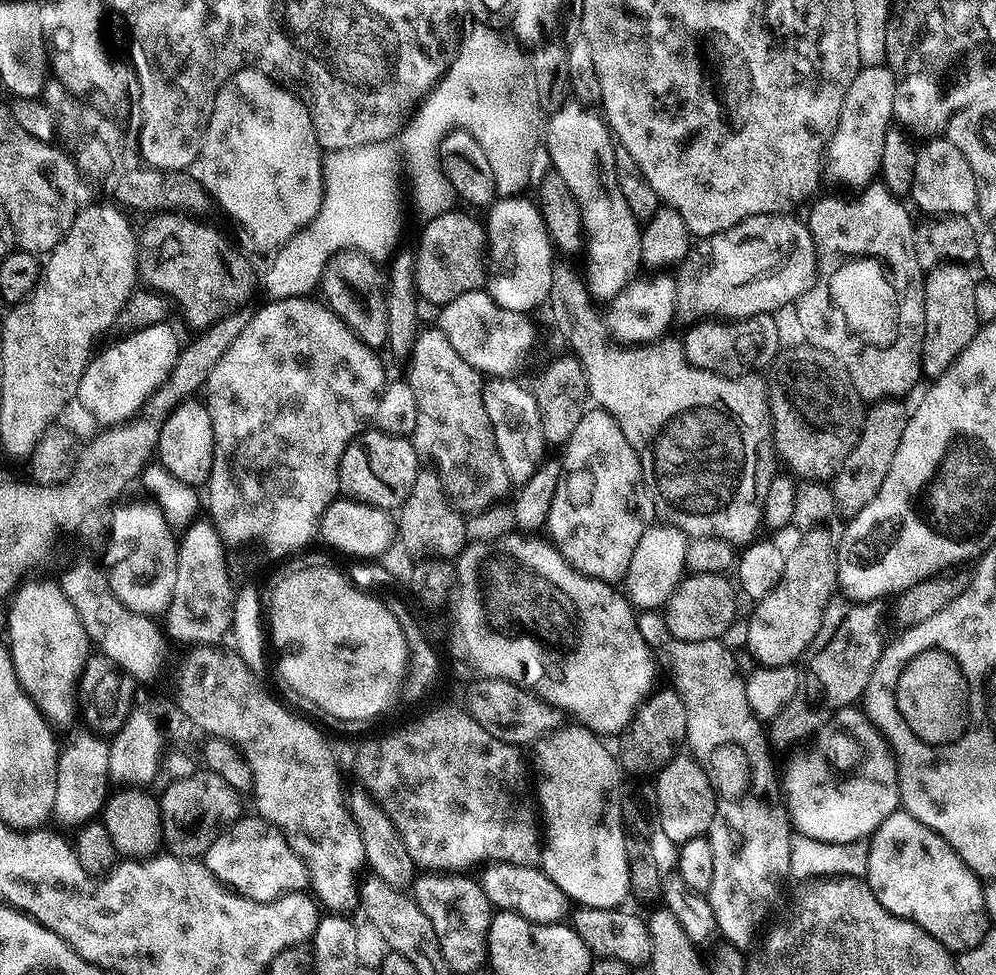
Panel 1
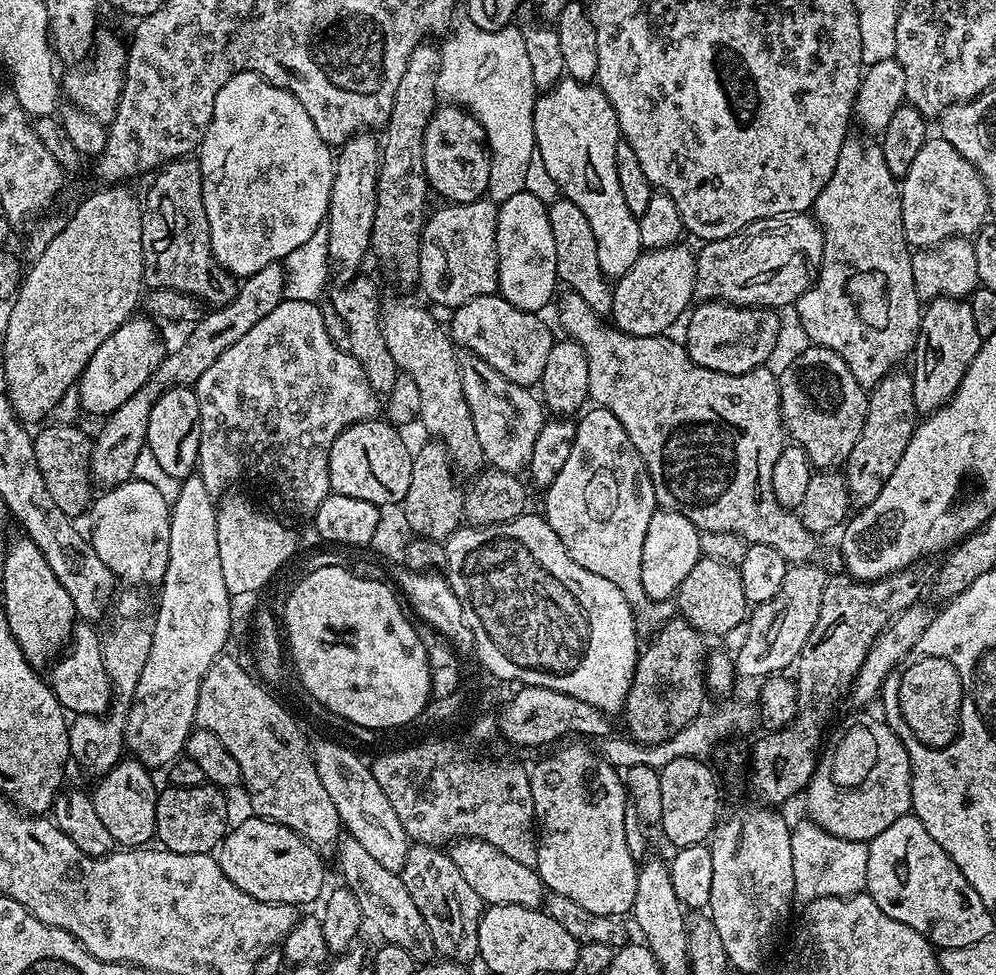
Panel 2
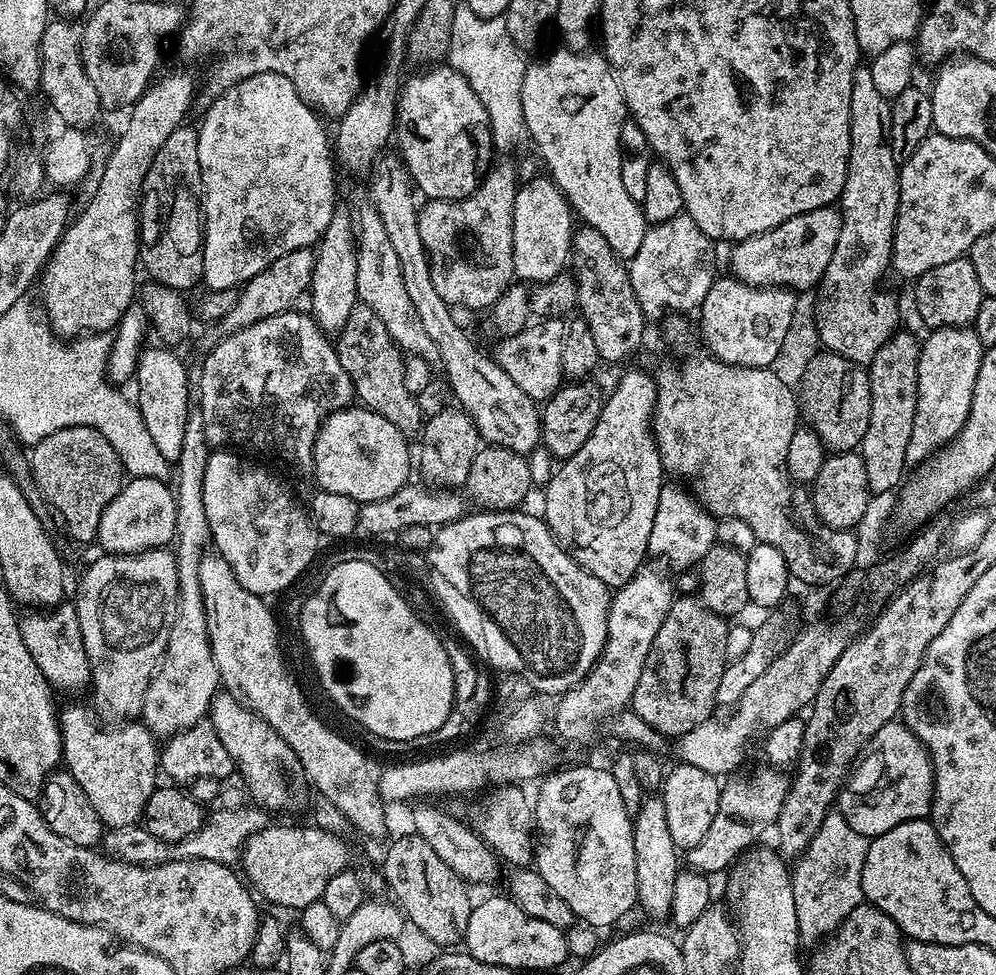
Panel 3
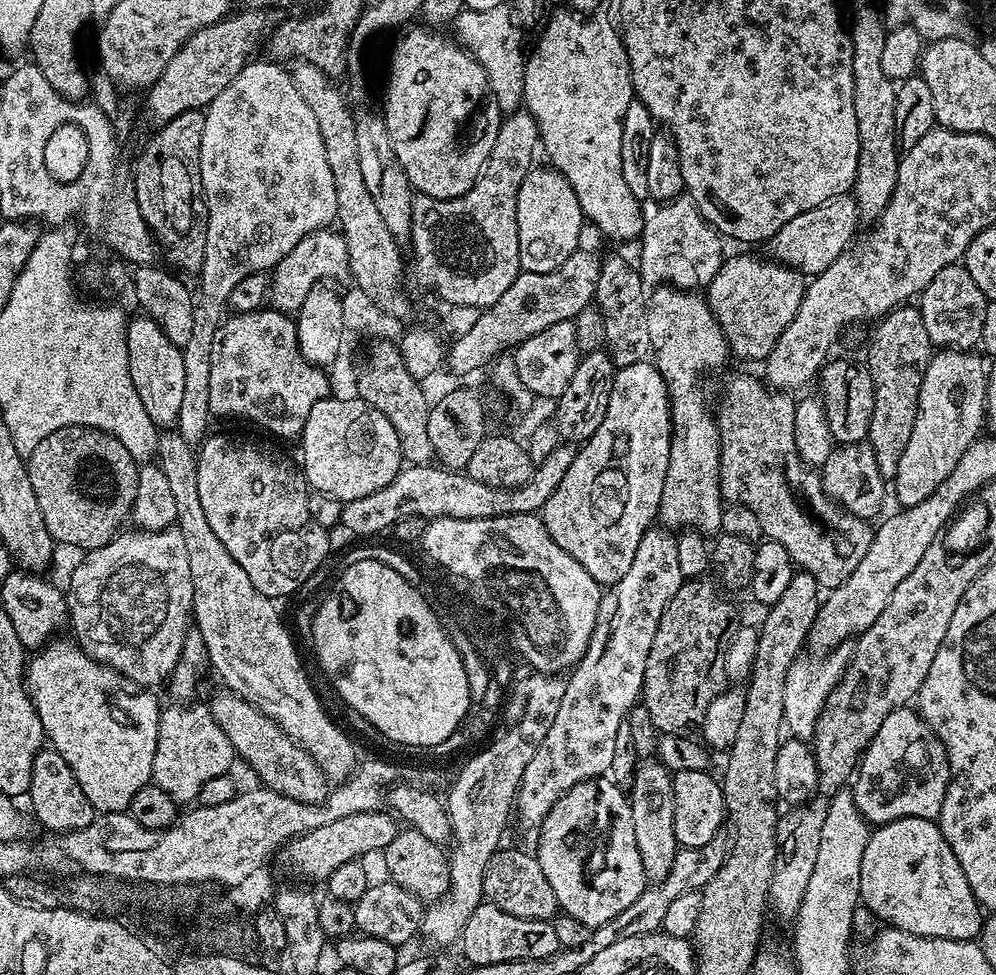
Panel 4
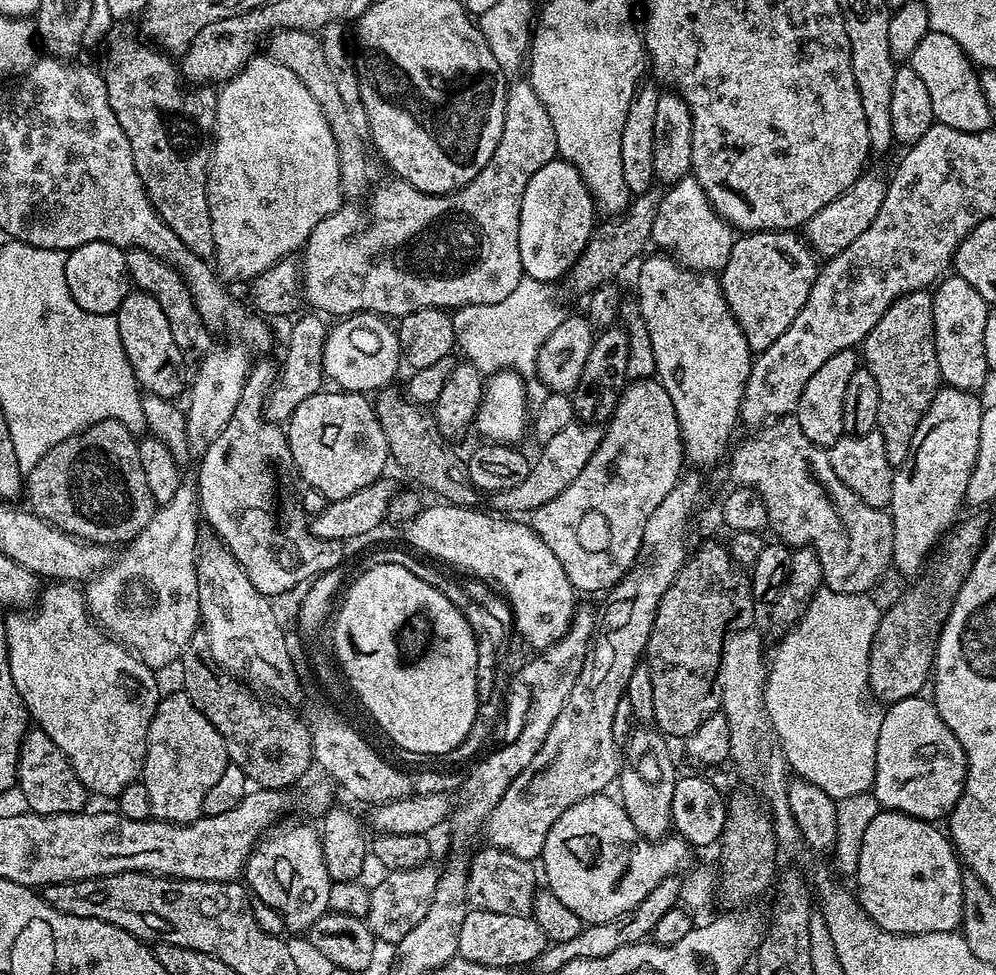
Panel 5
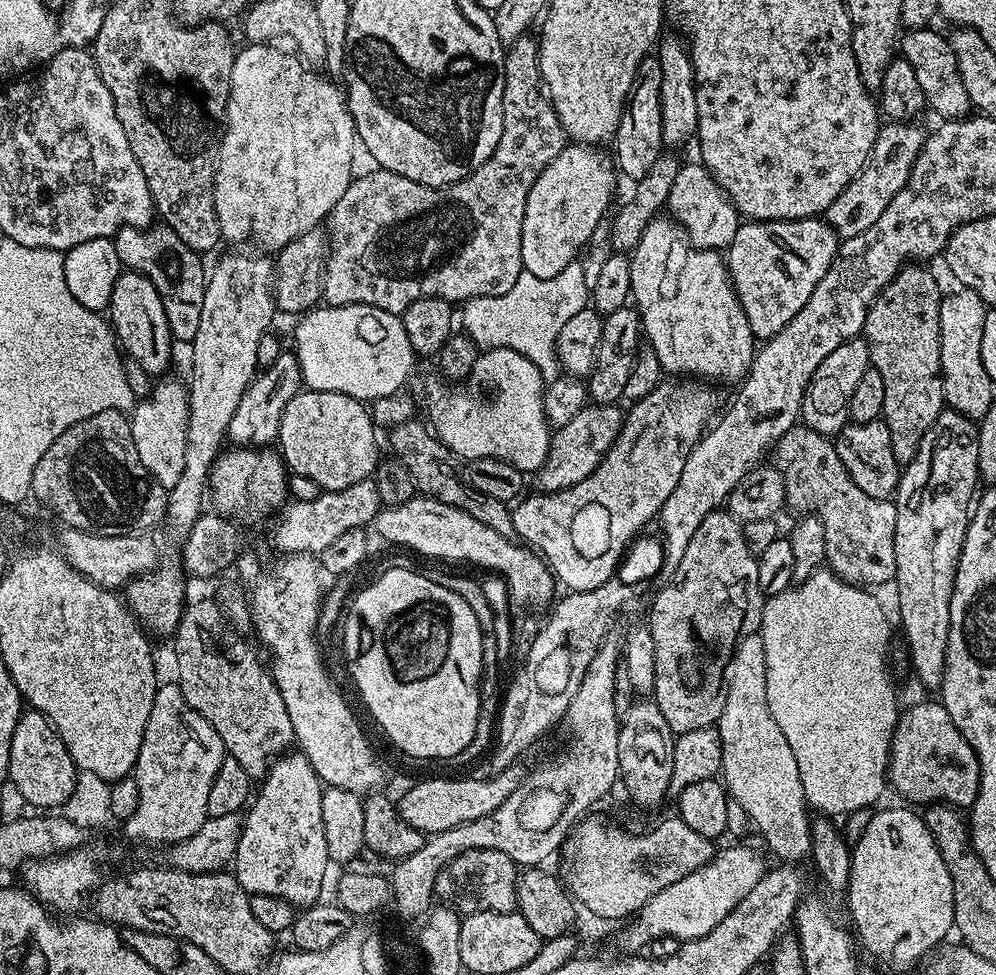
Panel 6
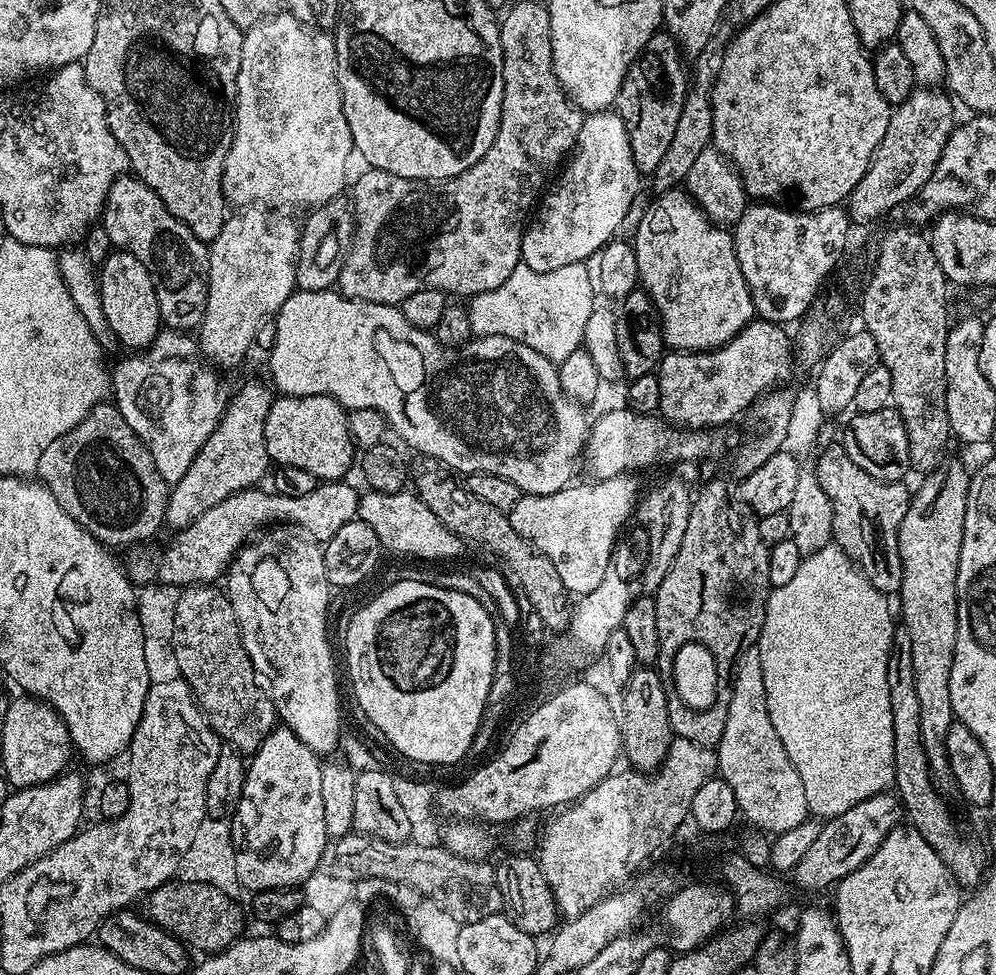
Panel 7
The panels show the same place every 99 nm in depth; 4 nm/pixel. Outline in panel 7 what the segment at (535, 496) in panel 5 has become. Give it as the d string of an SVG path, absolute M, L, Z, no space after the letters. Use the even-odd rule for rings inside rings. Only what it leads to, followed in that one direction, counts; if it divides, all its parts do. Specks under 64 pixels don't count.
M627 406L621 408L612 408L609 412L601 414L597 420L591 421L588 430L588 440L584 444L582 453L583 467L588 467L588 472L593 481L614 478L629 473L632 468L646 468L655 460L708 460L711 456L716 456L724 447L728 440L723 436L720 430L681 430L673 426L667 420L656 414L645 414L643 412L634 412Z

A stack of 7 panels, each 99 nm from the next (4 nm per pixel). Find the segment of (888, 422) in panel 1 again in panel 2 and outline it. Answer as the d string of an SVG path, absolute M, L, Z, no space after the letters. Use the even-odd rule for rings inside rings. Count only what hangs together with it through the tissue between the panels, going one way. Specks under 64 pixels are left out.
M893 370L868 392L868 409L862 434L858 434L858 442L854 442L854 450L850 450L850 458L842 465L850 502L857 509L870 506L870 502L882 494L882 486L890 482L890 474L894 474L898 462L902 462L906 446L910 446L917 423L911 375L907 371L904 373L904 370Z

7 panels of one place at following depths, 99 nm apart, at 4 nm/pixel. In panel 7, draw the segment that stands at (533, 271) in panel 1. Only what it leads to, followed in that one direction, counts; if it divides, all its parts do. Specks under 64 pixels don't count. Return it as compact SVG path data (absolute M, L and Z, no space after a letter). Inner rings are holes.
M609 110L585 115L582 130L578 130L576 147L572 149L570 159L563 165L555 180L543 193L530 223L524 229L520 258L523 264L530 266L530 270L549 272L558 270L558 266L591 261L600 249L619 233L616 231L619 230L620 223L627 218L628 211L640 192L642 180L642 174L634 166L634 156L630 154L630 138L626 138L626 126L619 112Z

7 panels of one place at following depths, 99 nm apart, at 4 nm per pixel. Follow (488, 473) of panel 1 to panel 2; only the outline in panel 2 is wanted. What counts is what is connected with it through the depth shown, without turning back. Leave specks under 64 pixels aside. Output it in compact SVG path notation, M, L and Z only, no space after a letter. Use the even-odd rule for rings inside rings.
M400 296L383 301L382 327L385 349L394 358L397 369L414 378L422 394L419 423L424 424L425 430L432 435L429 437L444 445L453 465L461 473L479 473L486 464L484 451L478 442L478 430L474 430L474 418L462 390L460 357L449 329L445 325L443 328L426 309L407 304Z

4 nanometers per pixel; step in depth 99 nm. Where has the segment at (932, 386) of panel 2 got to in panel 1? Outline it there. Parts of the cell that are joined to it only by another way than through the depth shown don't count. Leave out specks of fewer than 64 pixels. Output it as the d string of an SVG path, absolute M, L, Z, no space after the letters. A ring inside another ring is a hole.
M960 262L936 265L924 277L924 341L920 367L925 373L939 374L956 360L962 350L976 337L978 321L974 314L974 286L976 280Z

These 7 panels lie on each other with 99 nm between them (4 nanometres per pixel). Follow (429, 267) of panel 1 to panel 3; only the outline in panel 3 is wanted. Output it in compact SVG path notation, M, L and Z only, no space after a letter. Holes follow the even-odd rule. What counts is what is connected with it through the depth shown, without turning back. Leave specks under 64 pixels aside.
M500 164L492 173L485 175L481 179L480 184L474 190L474 194L470 194L461 200L428 200L423 205L420 212L420 233L422 234L422 242L428 246L428 259L432 261L432 277L434 278L434 286L438 290L438 294L442 294L442 298L448 305L457 304L458 306L466 306L473 310L491 309L499 296L508 289L509 284L514 280L514 198L516 197L516 189L518 180L516 181L516 168L512 164Z

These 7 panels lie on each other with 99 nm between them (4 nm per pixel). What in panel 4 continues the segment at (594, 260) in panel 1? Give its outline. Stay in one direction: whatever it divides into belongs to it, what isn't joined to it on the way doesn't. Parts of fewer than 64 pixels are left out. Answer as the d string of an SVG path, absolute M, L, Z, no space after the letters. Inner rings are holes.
M571 10L558 11L547 17L548 25L536 49L527 57L523 107L536 120L543 155L544 152L548 155L547 163L563 174L570 186L574 186L585 221L589 225L596 224L597 230L612 240L635 241L644 229L646 216L640 213L641 201L630 194L622 175L622 118L626 118L626 106L634 98L624 42L615 23L585 18Z

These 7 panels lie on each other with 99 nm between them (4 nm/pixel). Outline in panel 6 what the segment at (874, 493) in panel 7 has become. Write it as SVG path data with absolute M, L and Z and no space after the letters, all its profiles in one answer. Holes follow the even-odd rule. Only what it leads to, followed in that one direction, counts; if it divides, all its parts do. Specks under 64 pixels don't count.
M797 426L791 428L774 445L776 460L774 467L784 476L786 482L786 504L796 514L815 514L826 530L826 554L824 559L830 571L845 580L847 584L872 586L868 584L884 584L896 574L894 562L894 534L896 533L896 506L891 499L879 500L870 498L870 494L858 490L854 486L854 478L842 466L842 458L838 458L835 443L829 437L816 433L812 428Z

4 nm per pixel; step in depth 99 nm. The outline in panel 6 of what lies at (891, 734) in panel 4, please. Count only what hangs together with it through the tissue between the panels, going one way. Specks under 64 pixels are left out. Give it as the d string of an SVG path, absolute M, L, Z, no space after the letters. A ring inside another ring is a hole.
M943 703L924 704L912 716L908 724L908 756L912 759L912 768L893 767L890 772L890 784L897 788L908 801L916 806L931 806L937 802L951 804L961 810L971 809L980 793L980 763L966 738L950 722L950 714L946 714Z

